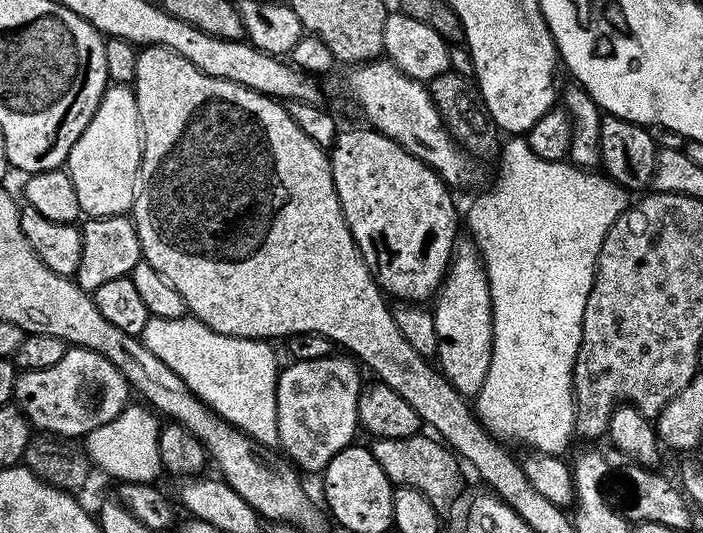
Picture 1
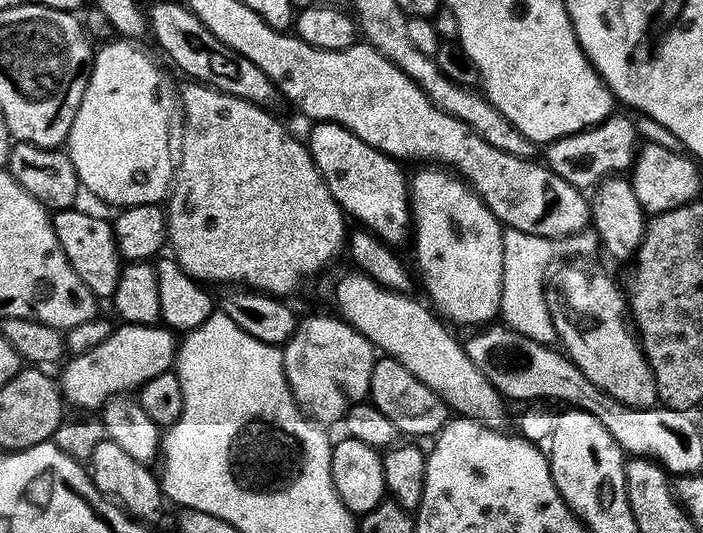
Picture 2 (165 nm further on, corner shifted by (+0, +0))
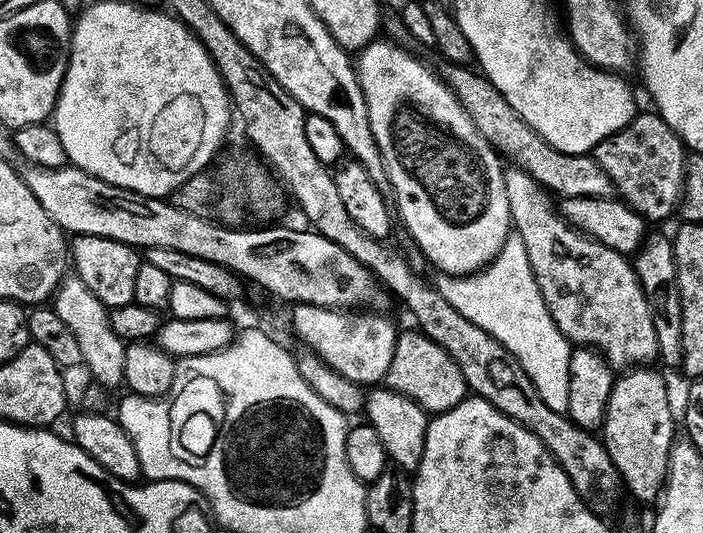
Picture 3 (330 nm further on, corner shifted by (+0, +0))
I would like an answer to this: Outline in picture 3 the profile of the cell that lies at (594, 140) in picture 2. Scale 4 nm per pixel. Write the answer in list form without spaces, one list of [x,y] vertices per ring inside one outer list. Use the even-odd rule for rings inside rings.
[[[641,111],[622,130],[607,136],[594,149],[598,166],[606,170],[615,195],[644,217],[645,221],[664,220],[671,212],[680,207],[680,195],[684,193],[684,165],[686,163],[686,145],[680,135],[663,120],[655,111]]]

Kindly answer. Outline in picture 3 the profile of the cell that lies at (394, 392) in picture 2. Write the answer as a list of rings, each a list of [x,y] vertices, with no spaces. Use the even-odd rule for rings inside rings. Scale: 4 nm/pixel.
[[[401,331],[397,335],[394,358],[390,358],[390,370],[384,376],[383,383],[398,394],[418,402],[418,406],[422,406],[422,410],[429,414],[458,406],[470,392],[466,378],[462,378],[462,370],[458,370],[458,362],[454,362],[444,347],[423,332],[411,331]]]

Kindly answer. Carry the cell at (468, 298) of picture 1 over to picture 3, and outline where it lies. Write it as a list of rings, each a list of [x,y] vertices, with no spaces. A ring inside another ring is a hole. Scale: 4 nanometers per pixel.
[[[388,38],[373,40],[372,43],[360,49],[354,60],[354,67],[356,76],[360,79],[360,89],[370,114],[370,130],[374,130],[374,142],[378,144],[388,181],[392,187],[391,199],[396,200],[396,208],[400,211],[400,220],[404,223],[405,230],[412,235],[411,243],[419,248],[429,265],[433,264],[437,268],[435,270],[437,273],[445,276],[471,276],[472,273],[485,268],[500,253],[512,228],[510,202],[506,198],[506,186],[504,185],[505,165],[496,149],[489,146],[482,138],[482,134],[478,134],[474,122],[470,122],[470,116],[466,114],[466,110],[460,105],[458,98],[449,90],[448,85],[440,79],[439,75],[433,69],[431,72],[414,53],[407,52],[404,46],[399,43]]]

